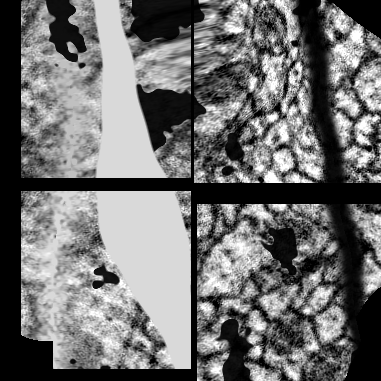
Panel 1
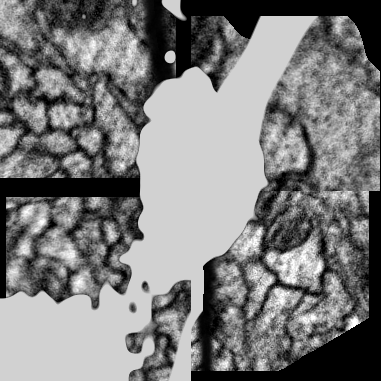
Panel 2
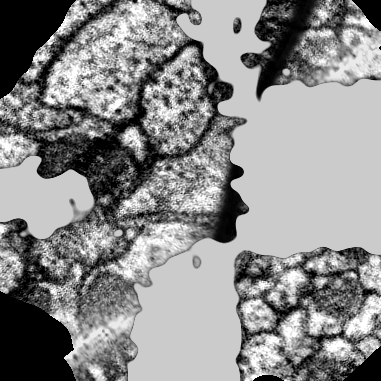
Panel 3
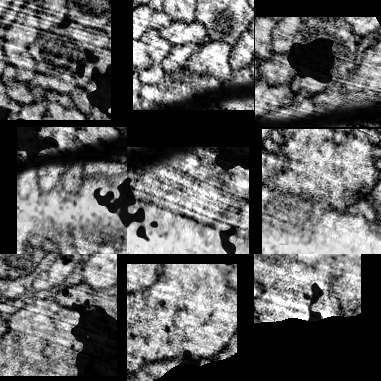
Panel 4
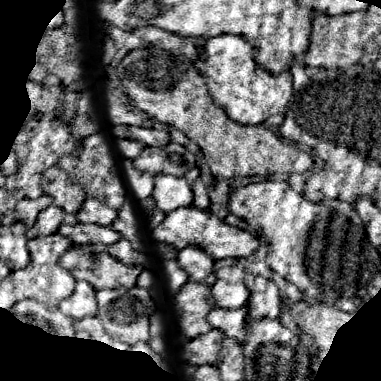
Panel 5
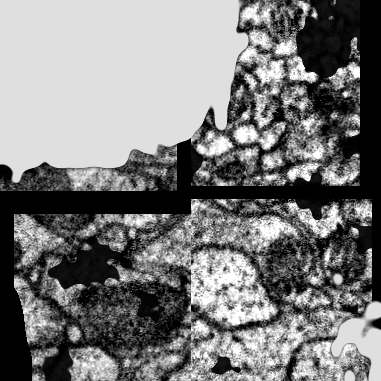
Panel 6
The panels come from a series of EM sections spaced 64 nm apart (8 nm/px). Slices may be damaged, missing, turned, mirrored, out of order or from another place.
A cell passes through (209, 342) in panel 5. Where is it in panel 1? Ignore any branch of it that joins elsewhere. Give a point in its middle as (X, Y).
(268, 380)

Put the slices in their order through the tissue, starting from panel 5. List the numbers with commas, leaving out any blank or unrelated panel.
5, 2, 6, 3, 4, 1

